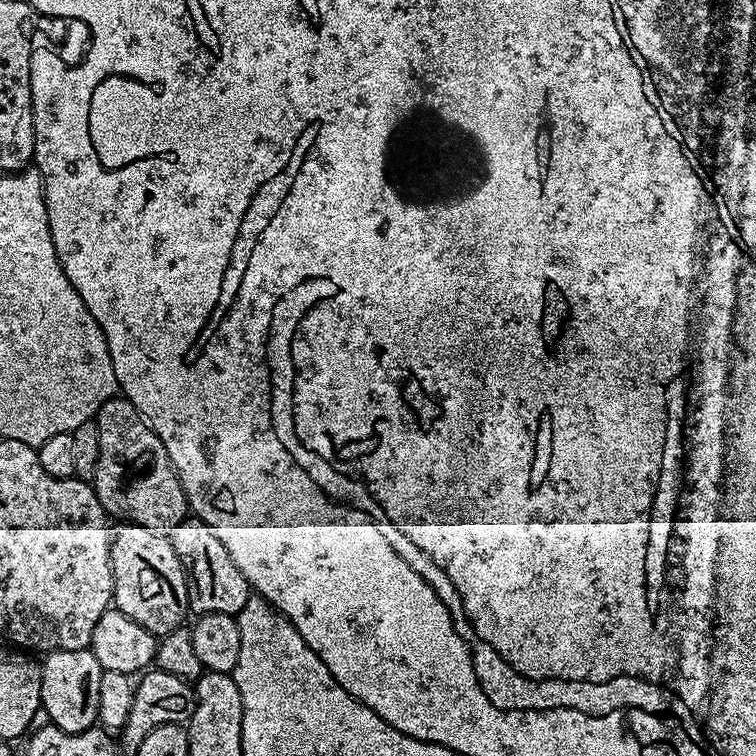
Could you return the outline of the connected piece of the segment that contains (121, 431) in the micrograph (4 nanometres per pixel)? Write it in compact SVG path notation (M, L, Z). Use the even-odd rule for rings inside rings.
M113 398L106 401L101 408L96 411L94 417L94 423L98 426L98 466L96 467L96 479L94 481L94 487L98 494L98 502L102 502L105 512L109 517L115 518L117 521L125 524L137 524L138 526L144 526L146 530L154 530L155 532L163 532L165 534L171 533L174 526L178 526L189 515L190 509L188 507L188 499L186 494L182 490L182 482L178 478L178 474L174 470L174 466L170 462L170 458L166 454L166 446L158 438L158 434L148 424L148 421L141 416L140 411L137 410L127 398Z

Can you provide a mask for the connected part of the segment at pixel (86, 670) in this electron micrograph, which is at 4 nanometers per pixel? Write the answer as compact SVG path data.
M68 650L62 652L49 652L43 657L40 664L40 673L42 674L42 694L40 695L40 703L42 705L43 715L48 715L47 719L56 727L63 730L63 732L85 732L90 727L93 727L99 721L100 715L98 714L98 688L102 686L102 674L104 669L100 667L98 658L94 658L94 654L90 650Z

